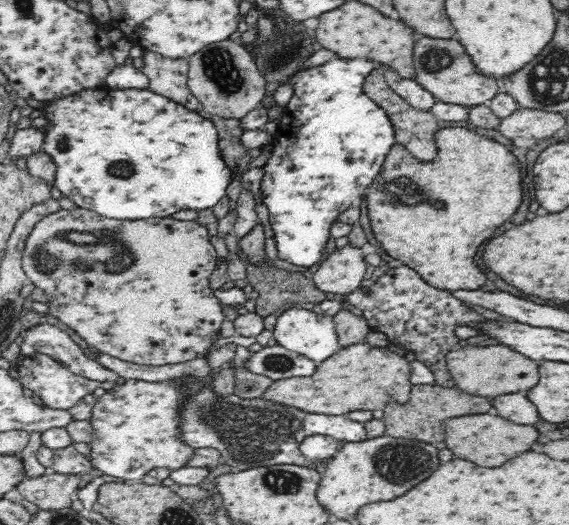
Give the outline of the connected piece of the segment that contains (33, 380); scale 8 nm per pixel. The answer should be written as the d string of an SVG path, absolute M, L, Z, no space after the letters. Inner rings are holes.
M43 353L23 357L18 363L18 372L20 383L25 388L33 390L41 398L42 404L49 408L55 408L55 410L69 410L84 396L95 392L97 388L102 387L106 391L109 391L117 385L117 380L99 382L98 380L91 380L84 376L77 376L77 374L71 372L66 366L61 365Z

